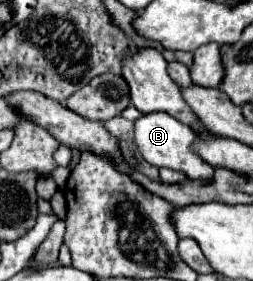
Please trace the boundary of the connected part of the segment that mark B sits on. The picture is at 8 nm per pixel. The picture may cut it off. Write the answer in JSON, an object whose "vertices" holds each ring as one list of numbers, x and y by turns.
{"vertices":[[144,114,136,120,136,142,138,150,146,162,158,168,170,168,186,174,190,180,210,180,214,176,214,168,202,160,194,150,192,144,196,142,196,134,186,124,170,118,170,114]]}

